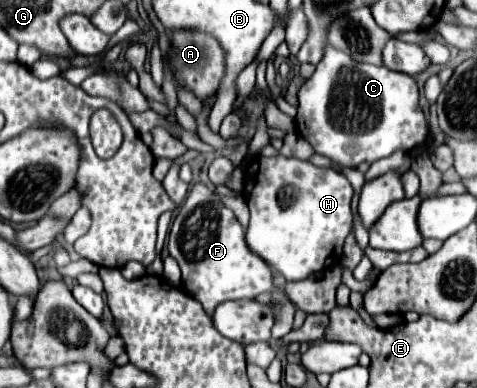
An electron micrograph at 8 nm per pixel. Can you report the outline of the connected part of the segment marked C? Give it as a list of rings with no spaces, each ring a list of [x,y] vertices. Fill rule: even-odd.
[[[326,47],[322,61],[316,65],[316,71],[298,91],[298,115],[296,129],[316,153],[330,157],[336,163],[356,167],[364,161],[374,163],[382,157],[392,155],[394,151],[412,151],[414,147],[424,145],[428,131],[428,123],[418,103],[418,85],[410,75],[392,71],[388,67],[374,67],[368,63],[356,63],[344,51],[334,47]]]

